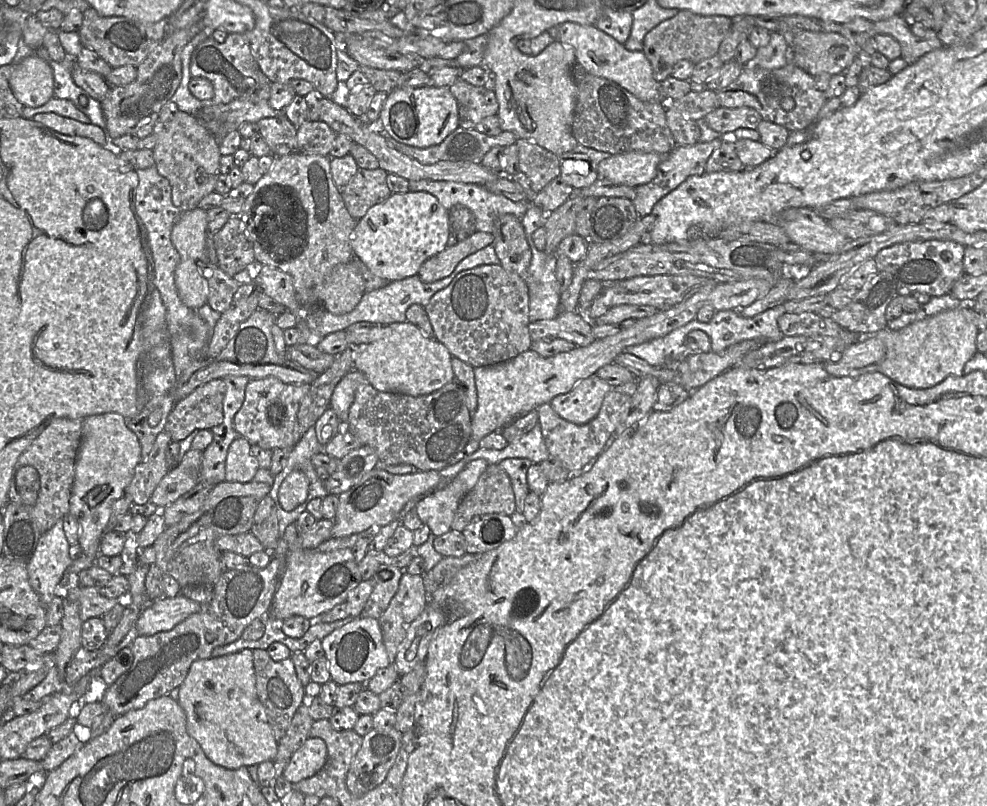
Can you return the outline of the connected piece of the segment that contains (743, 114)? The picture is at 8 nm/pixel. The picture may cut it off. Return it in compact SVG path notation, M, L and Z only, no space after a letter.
M719 107L707 114L704 120L711 129L728 137L739 128L757 130L763 119L755 109L750 107Z

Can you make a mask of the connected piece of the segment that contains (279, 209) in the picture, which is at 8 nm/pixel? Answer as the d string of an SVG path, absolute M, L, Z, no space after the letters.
M296 151L284 156L276 157L272 169L262 176L262 178L254 185L251 194L245 198L242 212L238 215L244 224L245 236L252 245L256 260L255 263L259 263L261 265L269 265L289 274L293 279L294 289L296 291L298 302L304 308L321 307L317 303L317 285L323 281L323 279L326 277L326 275L328 275L333 267L339 264L348 263L353 257L351 240L357 224L357 220L355 220L349 214L342 198L340 188L336 186L332 179L330 161L331 158L329 156L306 154Z

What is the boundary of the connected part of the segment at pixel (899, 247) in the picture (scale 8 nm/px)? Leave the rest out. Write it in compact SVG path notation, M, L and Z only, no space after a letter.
M926 240L894 244L882 249L874 259L878 271L887 271L897 279L899 294L905 295L919 291L939 297L949 294L954 284L964 274L964 253L965 246L960 243Z

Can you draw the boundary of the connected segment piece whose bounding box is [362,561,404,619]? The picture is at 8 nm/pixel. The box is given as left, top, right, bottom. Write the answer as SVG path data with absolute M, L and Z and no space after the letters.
M382 561L370 579L373 590L365 603L363 616L379 619L396 594L403 572L404 570Z

